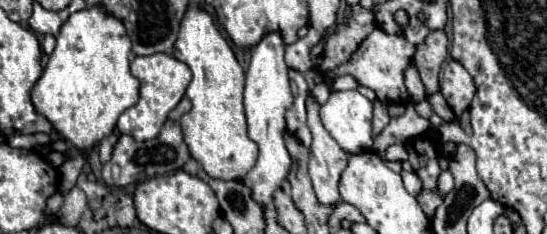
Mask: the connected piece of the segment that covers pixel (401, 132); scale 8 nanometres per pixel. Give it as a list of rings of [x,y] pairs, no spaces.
[[[413,105],[407,107],[405,115],[401,117],[392,118],[389,125],[383,129],[383,133],[379,137],[375,137],[375,143],[373,143],[373,151],[385,161],[385,165],[395,171],[395,173],[401,173],[401,163],[397,161],[387,161],[385,159],[385,151],[391,143],[406,143],[414,136],[420,136],[428,131],[431,131],[431,123],[429,119],[423,119],[415,113]]]

